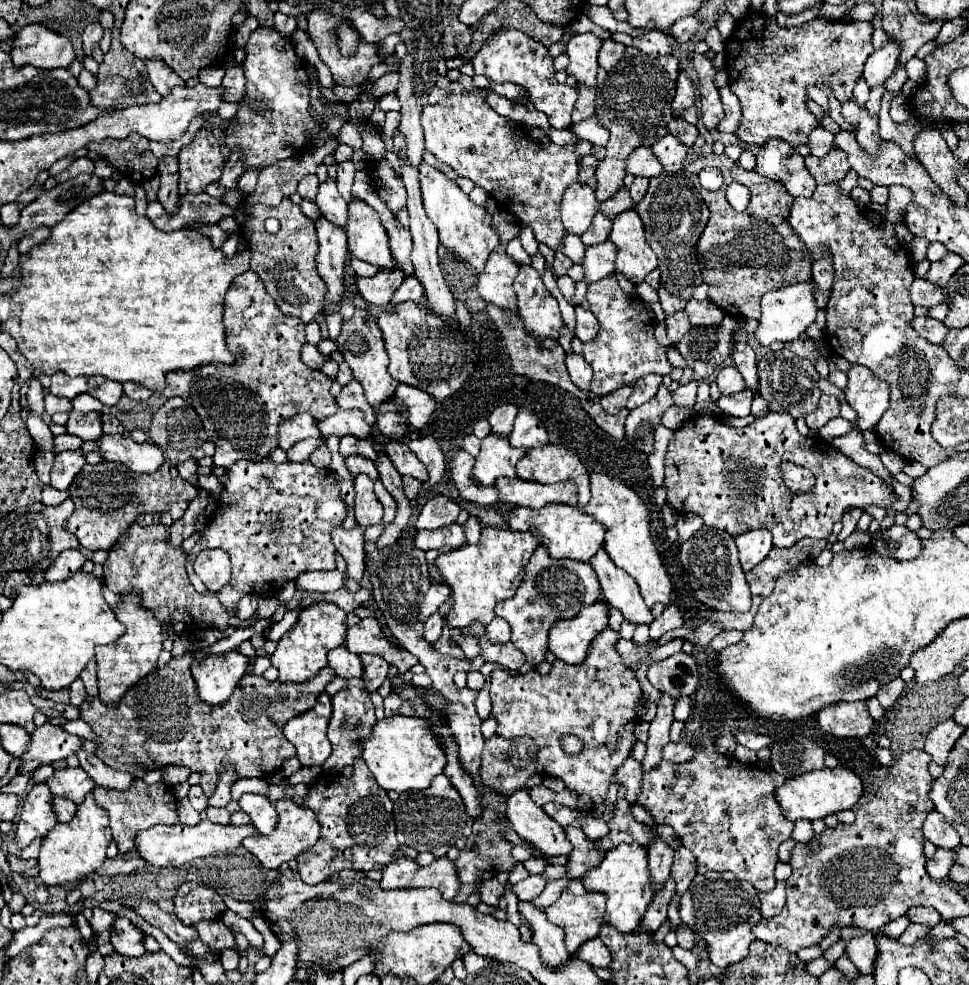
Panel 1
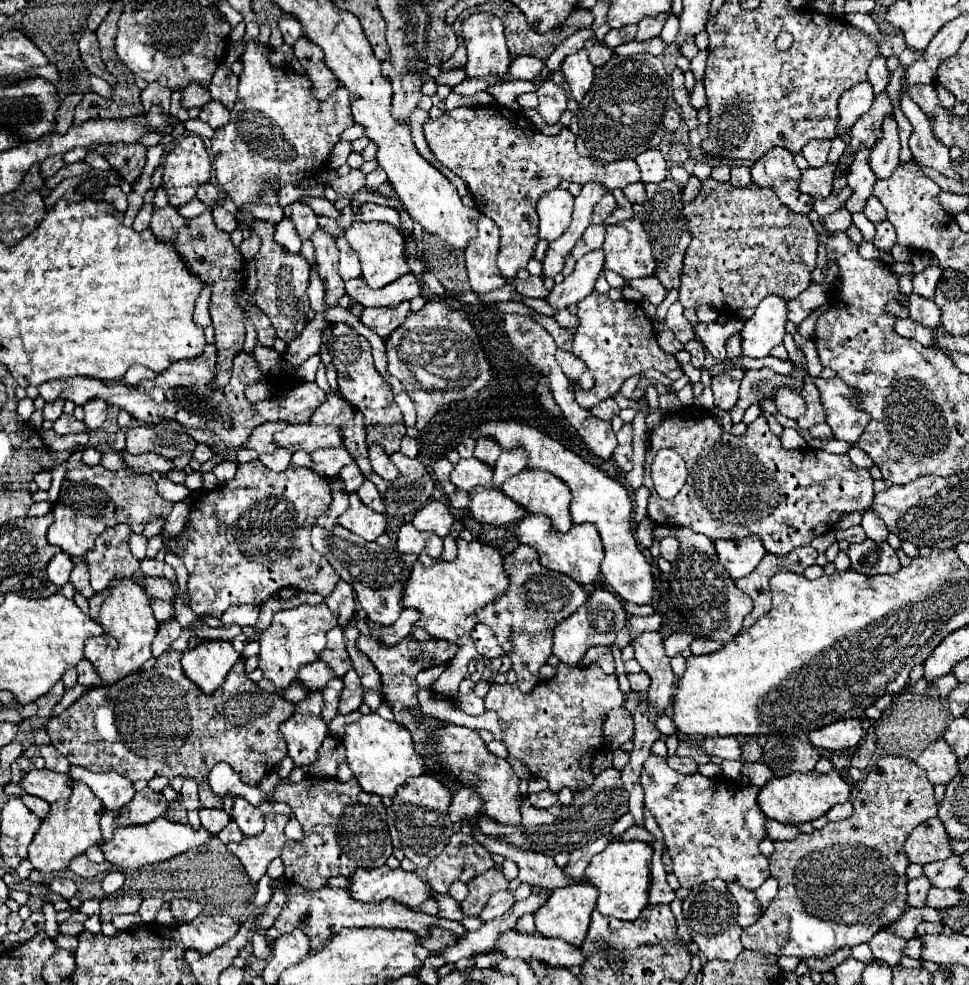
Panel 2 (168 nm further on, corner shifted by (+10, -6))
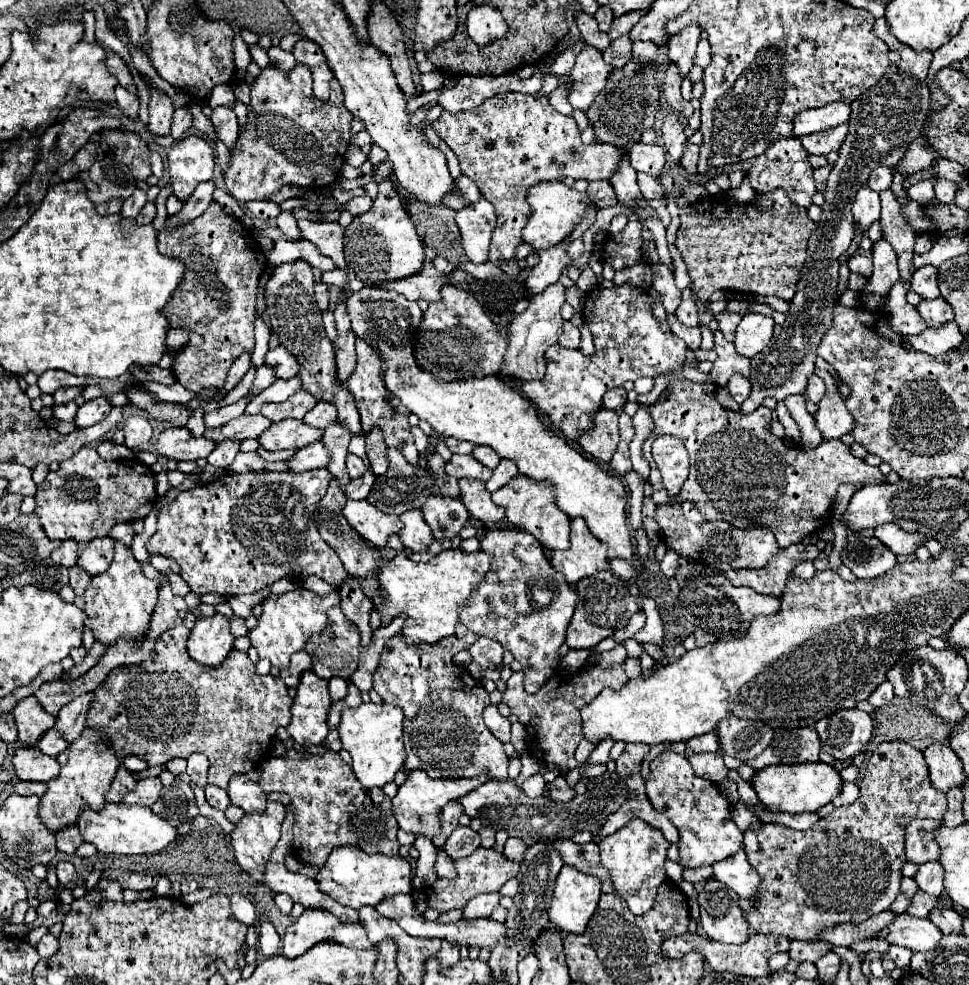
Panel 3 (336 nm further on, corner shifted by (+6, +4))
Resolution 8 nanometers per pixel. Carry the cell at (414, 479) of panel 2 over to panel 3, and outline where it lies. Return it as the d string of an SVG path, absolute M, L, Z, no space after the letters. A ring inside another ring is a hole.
M393 446L387 448L387 456L389 456L389 470L385 472L385 476L379 476L375 480L375 486L371 488L371 496L367 496L367 500L387 514L403 514L407 510L421 508L427 502L427 498L435 494L435 476L427 468L409 464L403 458L403 454L399 454L399 450L395 450Z

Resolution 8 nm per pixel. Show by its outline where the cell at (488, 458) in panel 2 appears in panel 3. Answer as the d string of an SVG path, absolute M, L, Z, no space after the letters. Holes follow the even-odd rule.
M475 446L473 448L473 456L481 462L481 464L485 464L487 468L491 468L491 470L495 470L497 468L497 464L499 464L499 454L495 454L495 450L491 450L489 446Z

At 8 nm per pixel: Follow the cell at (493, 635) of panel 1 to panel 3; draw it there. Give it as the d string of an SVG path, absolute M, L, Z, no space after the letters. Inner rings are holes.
M479 638L471 648L471 656L473 656L473 662L481 664L483 668L489 666L489 662L493 662L495 666L501 666L501 658L503 658L503 644L499 640L493 640L493 638Z

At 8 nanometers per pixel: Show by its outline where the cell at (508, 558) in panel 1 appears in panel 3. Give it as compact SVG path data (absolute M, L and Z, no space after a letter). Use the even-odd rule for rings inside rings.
M461 548L441 550L429 562L413 562L405 552L399 552L383 570L377 572L379 588L385 590L387 600L379 598L379 592L373 596L373 604L381 614L381 624L387 624L391 618L399 614L407 614L407 622L403 626L403 636L407 644L419 642L437 642L445 636L451 636L459 624L459 612L473 598L479 582L485 580L491 570L493 556L477 550L465 552Z

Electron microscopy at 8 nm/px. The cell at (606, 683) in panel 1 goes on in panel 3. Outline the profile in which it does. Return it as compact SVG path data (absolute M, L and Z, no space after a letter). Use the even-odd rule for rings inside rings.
M597 664L581 668L581 672L561 672L551 676L537 694L527 694L523 688L523 674L513 672L511 678L505 682L507 688L503 692L503 702L511 708L511 714L519 718L519 722L527 730L527 748L533 756L543 764L557 766L561 776L567 776L567 760L575 756L575 748L583 740L583 726L581 726L581 708L587 706L597 694L605 688L621 690L627 684L625 664L615 664L611 668L599 668Z

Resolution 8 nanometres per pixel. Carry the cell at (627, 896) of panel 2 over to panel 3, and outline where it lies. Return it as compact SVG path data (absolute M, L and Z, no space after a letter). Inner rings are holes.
M633 818L627 826L619 828L615 834L603 838L599 842L601 848L601 864L609 870L613 880L613 890L619 898L623 898L633 914L645 914L657 896L659 884L667 878L663 862L667 858L669 842L663 838L661 830L655 830L641 818Z

